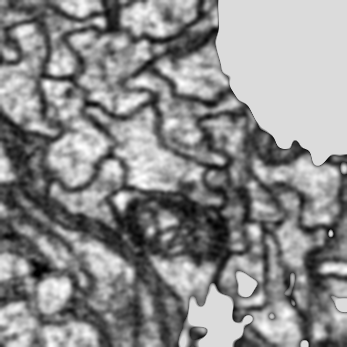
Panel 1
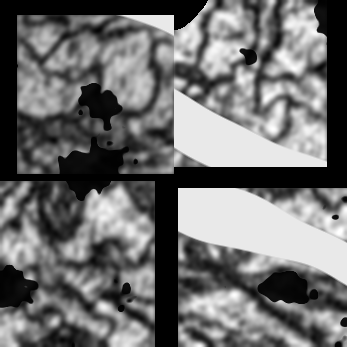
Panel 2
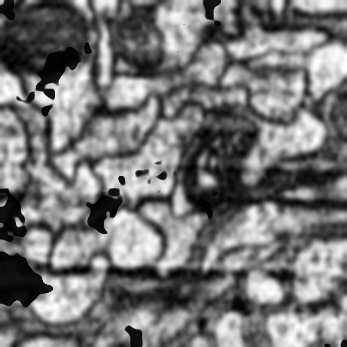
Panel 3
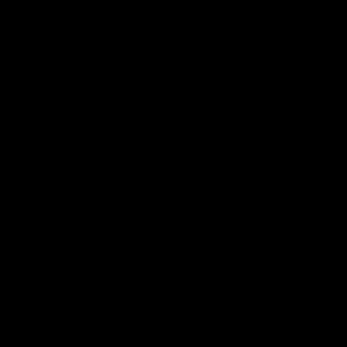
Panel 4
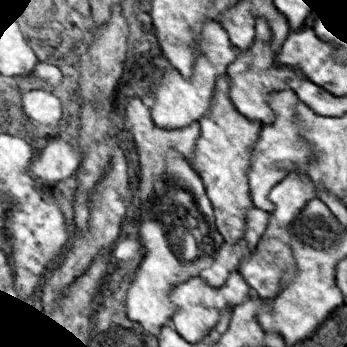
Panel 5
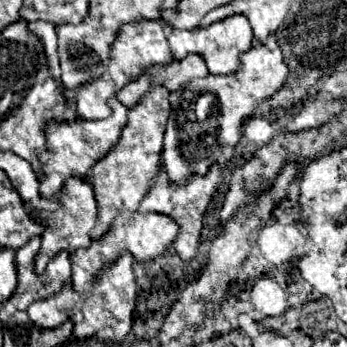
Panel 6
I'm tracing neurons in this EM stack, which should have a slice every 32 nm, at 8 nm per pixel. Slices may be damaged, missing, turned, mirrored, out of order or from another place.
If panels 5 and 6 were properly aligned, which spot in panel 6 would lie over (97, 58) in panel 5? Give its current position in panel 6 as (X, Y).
(199, 314)

